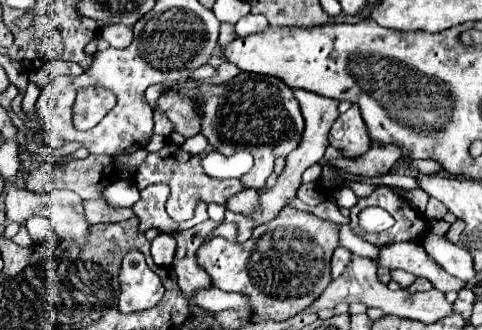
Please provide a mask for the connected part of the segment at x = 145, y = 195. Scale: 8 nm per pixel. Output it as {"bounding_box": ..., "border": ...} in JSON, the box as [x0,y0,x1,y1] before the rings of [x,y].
{"bounding_box":[133,184,209,234],"border":[[[153,184],[153,186],[147,186],[145,190],[141,190],[139,202],[133,206],[133,212],[139,218],[139,232],[141,234],[145,234],[149,230],[149,226],[157,226],[163,232],[181,232],[181,230],[187,230],[187,228],[199,224],[199,222],[209,220],[207,206],[205,206],[205,202],[201,202],[195,208],[193,220],[187,220],[187,222],[177,224],[165,212],[167,194],[169,194],[169,188],[165,188],[163,184]]]}

